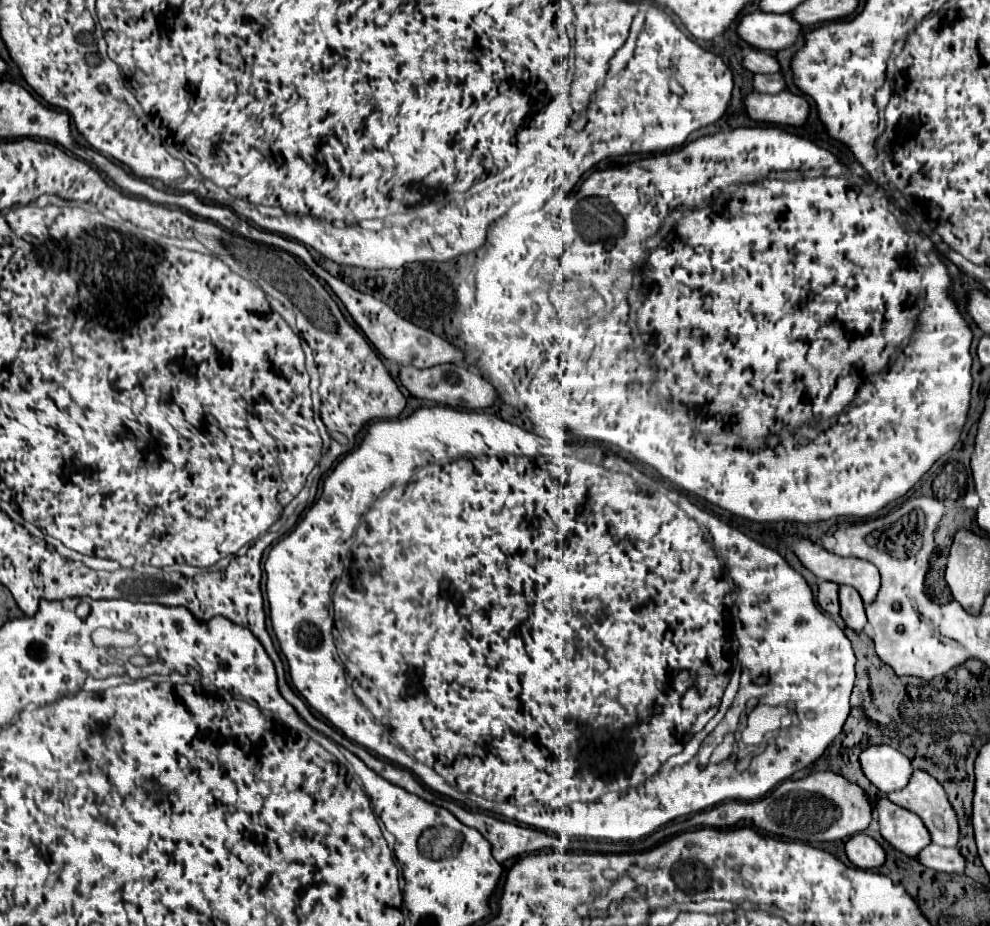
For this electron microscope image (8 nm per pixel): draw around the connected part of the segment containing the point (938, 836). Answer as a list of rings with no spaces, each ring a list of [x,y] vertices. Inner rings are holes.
[[[914,770],[908,786],[898,790],[898,792],[890,792],[888,798],[890,798],[890,802],[894,802],[894,804],[918,814],[922,818],[924,826],[928,828],[934,844],[938,844],[938,846],[956,846],[958,844],[958,840],[960,840],[958,816],[956,816],[952,804],[948,802],[948,796],[946,796],[942,784],[936,778],[932,778],[928,772]]]

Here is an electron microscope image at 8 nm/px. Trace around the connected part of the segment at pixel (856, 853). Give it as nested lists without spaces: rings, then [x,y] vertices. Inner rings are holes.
[[[856,834],[846,842],[846,856],[858,868],[880,868],[884,864],[882,846],[868,834]]]

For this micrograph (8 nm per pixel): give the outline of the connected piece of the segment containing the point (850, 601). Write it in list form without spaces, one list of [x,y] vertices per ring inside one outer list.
[[[840,586],[840,616],[844,618],[846,626],[854,632],[862,632],[866,626],[864,602],[860,594],[850,586]]]

